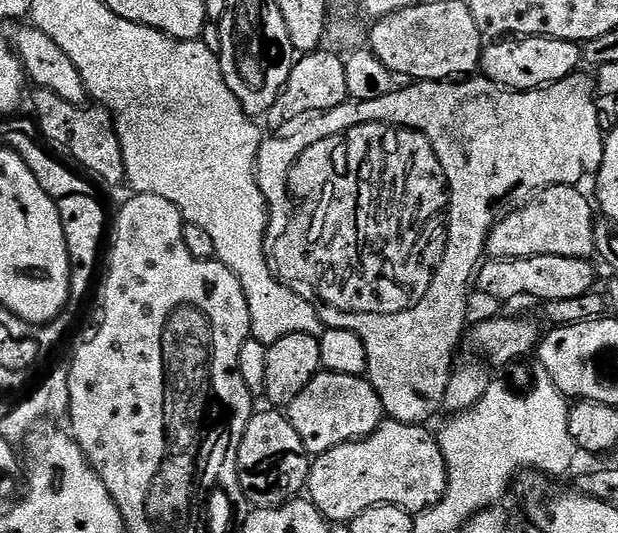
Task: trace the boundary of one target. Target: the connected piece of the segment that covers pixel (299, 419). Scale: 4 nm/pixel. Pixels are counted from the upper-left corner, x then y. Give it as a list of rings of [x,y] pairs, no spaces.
[[[324,370],[307,382],[303,394],[299,394],[295,402],[287,405],[287,415],[305,451],[310,454],[320,454],[340,444],[370,436],[386,419],[383,402],[368,378]]]

